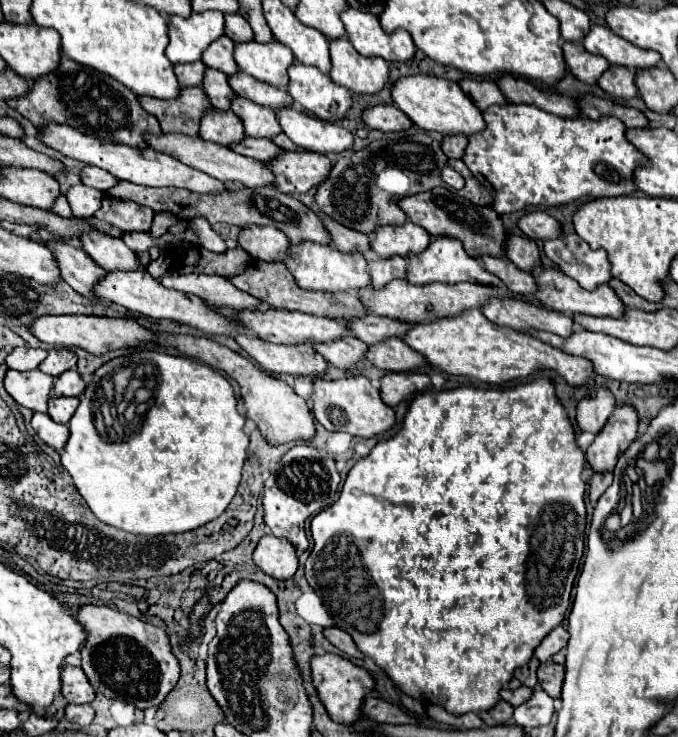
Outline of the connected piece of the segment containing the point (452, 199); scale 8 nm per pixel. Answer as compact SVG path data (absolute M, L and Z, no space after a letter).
M434 188L428 192L406 196L398 204L414 224L426 228L432 236L448 234L448 238L460 240L464 250L472 258L482 258L484 254L496 256L496 258L506 258L504 242L508 240L508 232L504 228L500 214L496 214L492 210L492 206L476 206L462 196L456 196L448 188Z

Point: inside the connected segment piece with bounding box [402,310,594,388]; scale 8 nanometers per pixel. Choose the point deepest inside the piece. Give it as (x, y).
(470, 345)

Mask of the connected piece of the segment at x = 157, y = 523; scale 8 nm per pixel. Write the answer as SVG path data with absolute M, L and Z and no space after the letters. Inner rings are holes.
M142 350L142 352L134 352L130 356L114 358L108 364L104 364L100 370L96 370L94 384L88 384L86 392L80 396L80 406L76 408L76 412L74 412L74 416L72 416L68 426L70 426L70 438L68 438L64 454L62 454L62 466L74 478L74 484L76 484L78 492L82 494L82 498L86 500L88 508L104 524L110 524L110 526L114 526L118 530L124 530L124 532L142 534L142 536L182 534L182 532L188 532L192 528L204 526L206 522L218 518L228 508L232 496L236 494L236 486L238 486L240 474L242 474L242 464L244 464L246 452L248 452L248 436L242 430L244 418L236 410L236 398L234 398L234 390L232 390L230 382L220 372L210 368L208 364L202 364L202 362L196 362L196 360L190 360L190 358L184 358L184 356L162 354L162 352L156 352L156 350ZM118 372L120 374L128 374L128 376L124 376L126 386L122 384L122 394L116 394L116 400L108 402L100 382L102 382L104 376L114 376ZM112 406L116 408L116 414L110 412Z

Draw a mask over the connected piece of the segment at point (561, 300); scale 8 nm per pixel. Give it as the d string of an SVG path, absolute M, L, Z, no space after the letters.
M536 268L534 270L534 278L538 282L538 292L536 292L536 298L540 302L544 302L544 306L552 308L552 310L558 310L558 312L564 312L564 314L590 314L590 316L612 316L612 318L620 318L624 316L624 310L626 306L620 302L620 298L616 296L616 292L604 284L604 286L598 286L594 292L588 292L584 290L582 286L578 286L576 280L568 278L566 274L554 270L554 268Z

